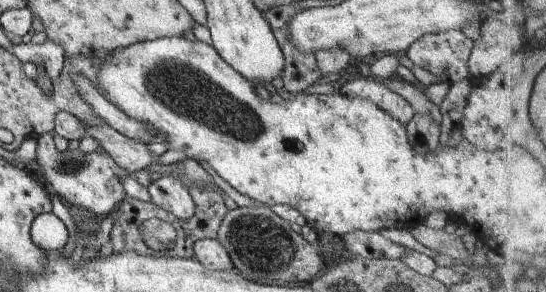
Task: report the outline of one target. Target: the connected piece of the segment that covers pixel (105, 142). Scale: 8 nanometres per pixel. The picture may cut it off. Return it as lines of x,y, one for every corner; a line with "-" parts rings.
106,123
86,126
86,131
121,169
133,176
137,171
152,165
157,158
157,155
148,151
146,144
121,135

